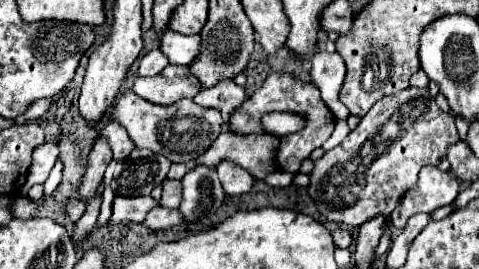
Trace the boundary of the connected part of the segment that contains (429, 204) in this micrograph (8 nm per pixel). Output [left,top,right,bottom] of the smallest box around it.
[390,167,458,229]

